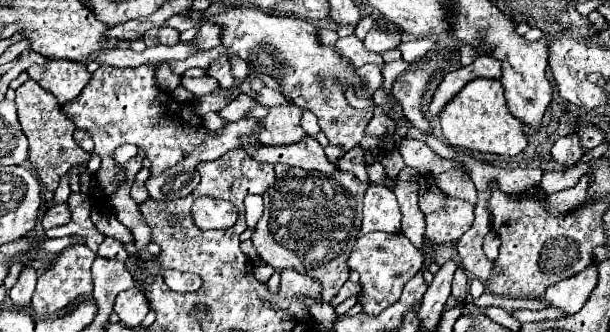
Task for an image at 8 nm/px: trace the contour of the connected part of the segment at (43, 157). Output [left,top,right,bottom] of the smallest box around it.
[16,79,90,191]

